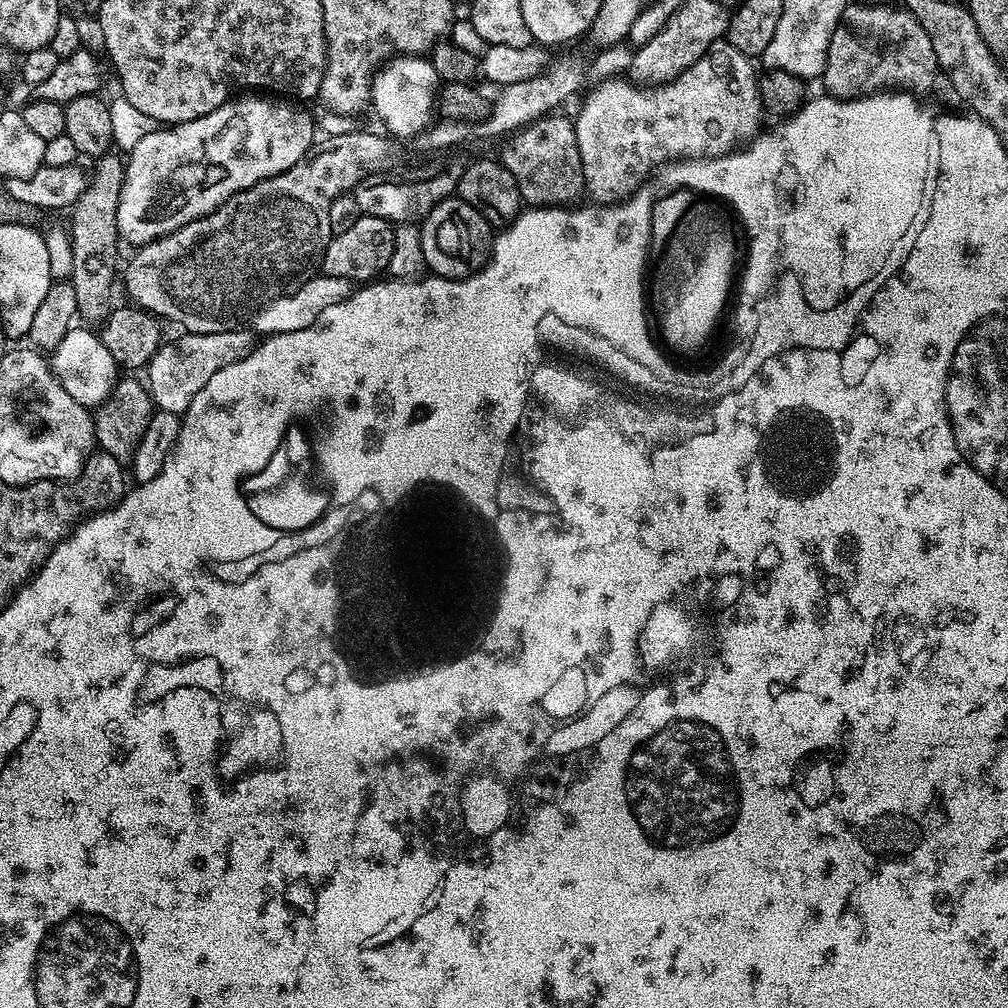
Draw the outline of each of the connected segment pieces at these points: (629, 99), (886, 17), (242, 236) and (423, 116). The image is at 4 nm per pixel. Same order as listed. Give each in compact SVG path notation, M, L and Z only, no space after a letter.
M723 38L713 42L702 58L667 83L641 86L636 82L631 84L628 78L601 79L601 84L585 98L580 113L574 116L587 195L592 195L589 197L596 202L622 200L631 196L653 169L673 158L723 156L733 151L738 142L751 141L762 128L758 71L752 64L755 63L749 56L742 54L742 50L734 50Z
M845 3L844 13L840 19L840 25L834 30L834 38L830 38L830 50L826 58L826 66L824 67L824 75L822 83L825 84L827 95L839 96L841 100L856 100L860 96L872 96L875 92L883 92L885 90L911 90L916 94L924 94L924 91L935 82L938 77L938 69L936 66L936 55L934 54L934 46L930 46L930 34L926 34L926 30L922 30L922 26L918 22L918 18L914 18L914 14L910 14L907 8L897 6L891 8L888 4L852 4Z
M351 130L348 132L339 132L336 135L329 135L327 138L324 138L324 141L322 141L320 144L320 149L318 149L318 148L319 148L319 144L315 150L309 151L308 155L303 156L297 164L295 164L294 166L290 166L290 170L288 172L283 172L282 174L278 174L277 176L271 176L270 178L266 178L265 180L260 180L257 182L257 184L255 184L254 186L250 186L246 190L242 190L241 192L235 192L235 194L232 195L232 197L230 199L219 204L219 206L217 206L217 208L215 208L215 210L213 212L210 212L210 213L206 214L205 216L199 216L196 220L191 220L190 223L182 226L178 230L174 230L173 232L170 232L170 233L166 234L165 236L158 238L157 240L151 240L148 244L139 245L139 247L137 247L135 249L135 251L133 251L136 253L134 253L133 256L129 258L128 265L126 265L125 268L123 265L123 268L122 268L123 280L124 280L124 276L125 276L124 288L126 291L128 291L129 298L132 299L129 301L131 301L131 303L133 305L135 305L135 307L143 308L144 311L146 311L146 312L151 312L152 315L157 318L163 318L165 321L167 321L166 319L173 320L174 323L181 324L181 326L184 327L181 329L183 329L183 331L185 333L201 332L202 334L214 334L215 332L226 332L226 331L235 329L237 327L237 325L239 325L236 323L239 322L240 315L242 315L243 312L247 310L248 307L250 307L249 309L251 309L253 307L253 305L255 305L257 303L257 301L259 301L261 299L261 297L259 298L259 296L262 295L263 292L269 291L268 293L271 293L273 290L276 290L276 289L271 290L271 288L276 288L279 286L279 284L286 283L287 280L289 280L289 282L290 282L289 285L292 285L292 286L302 284L302 283L304 283L305 280L311 280L313 276L317 275L318 269L321 267L321 265L323 265L324 255L326 254L326 246L332 240L332 237L333 237L332 231L330 230L330 206L334 202L334 198L338 198L339 196L351 193L353 191L353 189L355 189L356 185L362 183L362 181L365 178L367 178L368 176L374 176L378 172L385 171L385 169L387 169L389 167L388 159L390 159L392 156L391 146L388 145L387 142L384 141L383 138L380 137L379 134L376 132L357 132L357 130Z
M396 54L377 67L370 104L376 107L377 118L394 135L411 138L433 123L437 91L438 77L431 59L420 54Z

